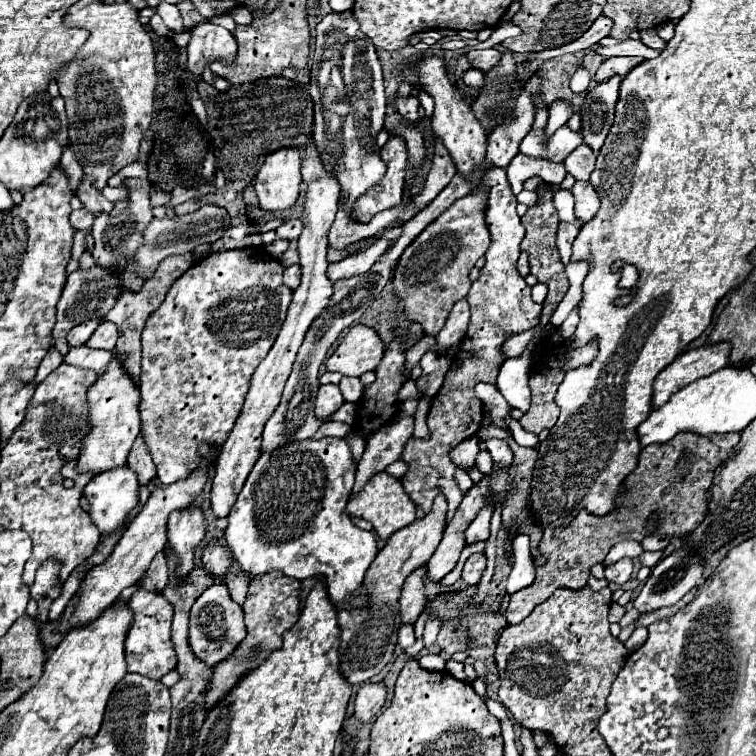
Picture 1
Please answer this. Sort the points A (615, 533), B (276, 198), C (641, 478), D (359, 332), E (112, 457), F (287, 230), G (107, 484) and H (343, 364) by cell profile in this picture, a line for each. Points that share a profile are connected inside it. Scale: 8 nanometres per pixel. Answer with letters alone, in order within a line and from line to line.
A C
B
D H
E
F
G

